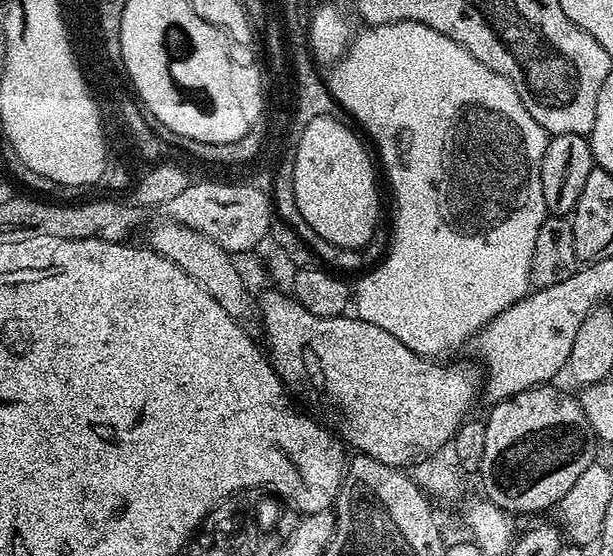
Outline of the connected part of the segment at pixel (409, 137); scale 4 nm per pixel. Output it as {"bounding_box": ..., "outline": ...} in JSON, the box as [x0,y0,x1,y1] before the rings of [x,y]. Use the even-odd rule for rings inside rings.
{"bounding_box":[326,20,548,358],"outline":[[[405,20],[405,21],[404,21],[404,22],[396,22],[396,23],[386,23],[386,24],[378,24],[378,25],[371,25],[371,26],[368,26],[368,27],[365,27],[365,28],[364,28],[364,31],[362,31],[362,32],[361,32],[361,33],[360,33],[360,34],[359,34],[359,35],[358,35],[358,33],[357,33],[357,34],[356,34],[356,35],[355,35],[355,36],[354,36],[354,37],[353,37],[353,40],[352,40],[352,41],[351,41],[351,45],[350,45],[350,46],[349,46],[349,47],[348,47],[348,49],[347,49],[347,52],[346,52],[346,55],[345,55],[345,56],[343,56],[343,57],[342,57],[342,58],[341,58],[341,60],[339,60],[339,61],[338,61],[338,63],[337,63],[337,64],[336,64],[336,65],[335,65],[335,66],[334,66],[334,67],[333,67],[333,68],[332,68],[332,69],[331,69],[331,70],[330,70],[330,71],[329,71],[329,72],[331,72],[331,74],[330,74],[330,80],[329,80],[329,78],[328,78],[328,79],[327,79],[327,82],[326,82],[326,86],[327,86],[327,89],[328,89],[328,92],[329,92],[329,95],[330,95],[330,96],[331,96],[331,99],[332,99],[332,100],[334,100],[334,99],[335,99],[335,100],[336,100],[336,101],[337,101],[337,102],[338,102],[338,103],[339,103],[339,104],[340,104],[340,105],[341,105],[341,106],[342,106],[342,107],[343,107],[343,108],[344,108],[344,109],[345,109],[345,110],[346,110],[346,111],[347,111],[347,112],[348,112],[348,113],[349,113],[349,114],[350,114],[350,115],[352,115],[352,116],[355,116],[355,118],[356,118],[356,119],[358,119],[358,120],[359,120],[359,122],[360,122],[360,123],[362,123],[362,124],[363,124],[363,126],[364,126],[364,127],[366,127],[366,132],[367,132],[367,133],[366,133],[366,132],[365,132],[365,135],[366,135],[366,136],[367,136],[367,137],[369,137],[369,136],[368,136],[368,135],[370,135],[370,136],[371,136],[371,138],[372,138],[372,139],[374,139],[374,144],[375,144],[375,146],[376,146],[376,147],[378,147],[378,156],[379,156],[379,157],[378,157],[378,156],[377,156],[377,159],[378,159],[378,160],[379,160],[379,161],[380,161],[380,164],[381,164],[381,160],[380,160],[380,159],[382,159],[382,164],[383,164],[383,166],[384,166],[384,167],[386,167],[386,176],[387,176],[387,178],[388,178],[388,179],[390,179],[390,188],[391,188],[391,190],[392,190],[392,191],[394,191],[394,204],[395,204],[395,206],[396,206],[396,207],[398,207],[398,213],[396,213],[396,214],[395,214],[395,216],[394,216],[394,236],[393,236],[393,232],[392,232],[392,239],[391,239],[391,240],[390,240],[390,241],[389,241],[389,244],[388,244],[388,251],[387,251],[387,253],[386,253],[386,255],[385,255],[385,257],[384,257],[384,259],[383,259],[383,260],[382,260],[382,261],[381,261],[381,263],[379,263],[379,264],[378,264],[378,265],[377,265],[377,266],[374,266],[374,269],[372,269],[372,270],[371,270],[371,272],[370,272],[370,273],[368,273],[368,274],[367,274],[367,276],[366,276],[366,277],[364,277],[364,278],[363,278],[363,280],[362,280],[362,281],[360,281],[360,282],[359,282],[359,284],[358,284],[358,288],[357,288],[357,284],[356,284],[356,315],[357,315],[357,316],[359,316],[359,317],[360,317],[360,318],[361,318],[361,319],[362,319],[362,320],[363,320],[363,321],[364,321],[364,322],[372,322],[372,326],[380,326],[380,327],[382,327],[382,328],[383,328],[383,330],[388,330],[388,334],[393,334],[393,335],[394,335],[394,337],[395,337],[395,338],[400,338],[400,342],[404,342],[404,346],[408,346],[408,350],[412,350],[412,351],[413,351],[413,352],[415,352],[415,354],[416,354],[416,355],[418,355],[418,356],[424,356],[424,357],[427,357],[427,358],[438,358],[438,357],[441,357],[441,356],[438,356],[438,355],[440,355],[440,354],[441,354],[441,352],[450,352],[450,351],[452,351],[452,350],[453,350],[453,348],[458,348],[458,347],[460,347],[460,346],[461,346],[461,344],[462,344],[462,343],[464,343],[464,342],[465,342],[465,340],[466,340],[466,343],[467,343],[467,341],[469,341],[469,340],[470,340],[470,339],[471,339],[471,338],[473,338],[473,337],[474,337],[474,335],[476,335],[476,333],[477,333],[477,332],[479,332],[479,331],[480,331],[480,330],[481,330],[481,329],[482,329],[482,327],[484,327],[484,326],[485,326],[485,325],[486,325],[486,323],[487,323],[487,322],[488,322],[488,321],[490,321],[490,320],[491,320],[491,319],[492,319],[492,318],[496,318],[496,314],[500,314],[500,313],[501,313],[501,312],[503,312],[503,311],[504,311],[504,310],[508,310],[508,306],[512,306],[512,305],[513,305],[513,304],[515,304],[515,303],[516,303],[516,301],[517,301],[517,300],[523,300],[523,298],[524,298],[524,297],[526,297],[526,296],[527,296],[527,294],[528,294],[528,293],[529,293],[529,292],[530,292],[530,291],[531,291],[531,288],[532,288],[532,285],[531,285],[531,283],[530,283],[530,267],[531,267],[531,266],[532,266],[532,250],[533,250],[533,249],[535,249],[535,247],[536,247],[536,234],[540,234],[540,226],[541,226],[541,225],[542,225],[542,224],[543,224],[543,223],[544,223],[544,221],[545,221],[545,220],[546,220],[546,217],[547,217],[547,215],[548,215],[548,213],[547,213],[547,210],[546,210],[546,203],[545,203],[545,202],[544,202],[544,186],[543,186],[543,185],[542,185],[542,175],[541,175],[541,174],[540,174],[540,164],[541,164],[541,163],[543,163],[543,162],[544,162],[544,150],[545,150],[545,149],[546,149],[546,141],[547,141],[547,139],[548,139],[548,134],[547,134],[547,132],[545,132],[545,131],[544,131],[544,130],[543,130],[543,129],[542,129],[542,128],[541,128],[541,126],[540,126],[540,125],[539,125],[539,124],[538,124],[538,123],[537,123],[537,122],[536,122],[536,118],[532,118],[532,114],[528,114],[528,110],[527,110],[527,109],[526,109],[526,107],[525,107],[525,106],[524,106],[524,102],[523,102],[523,101],[522,101],[522,99],[521,99],[521,98],[520,98],[520,94],[516,94],[516,86],[512,86],[512,82],[508,82],[508,78],[504,78],[504,77],[503,77],[503,76],[501,76],[501,75],[500,75],[500,74],[496,74],[496,70],[488,70],[488,66],[484,66],[484,62],[476,62],[476,58],[472,58],[472,54],[468,54],[468,50],[464,50],[464,46],[460,46],[460,45],[459,45],[459,44],[457,44],[457,43],[456,43],[456,42],[452,42],[452,38],[448,38],[448,37],[447,37],[447,36],[445,36],[445,35],[444,35],[444,34],[440,34],[440,33],[439,33],[439,32],[437,32],[437,31],[436,31],[436,30],[432,30],[432,29],[431,29],[431,28],[429,28],[429,27],[428,27],[428,26],[424,26],[424,24],[423,24],[423,23],[416,23],[416,22],[412,22],[412,21],[411,21],[411,20]],[[394,312],[460,312],[460,314],[394,314]]]}

